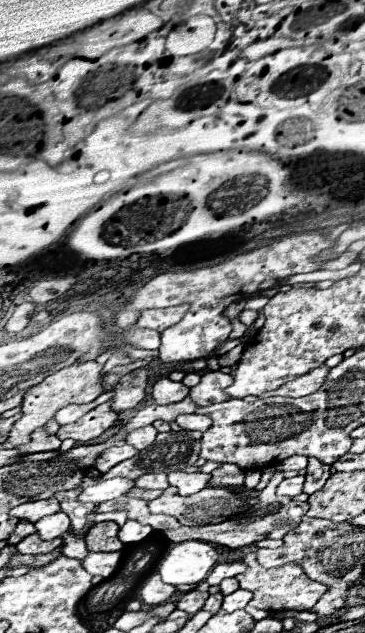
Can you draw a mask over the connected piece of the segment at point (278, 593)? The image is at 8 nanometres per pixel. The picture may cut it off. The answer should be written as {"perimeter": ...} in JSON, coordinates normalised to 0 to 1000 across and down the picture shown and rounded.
{"perimeter":[[[644,869],[627,878],[627,888],[655,885],[677,894],[677,900],[655,910],[644,910],[660,923],[660,929],[693,935],[688,945],[688,957],[732,964],[732,967],[770,967],[770,964],[847,964],[868,954],[868,948],[896,935],[896,926],[858,919],[852,913],[836,910],[830,897],[819,897],[819,891],[781,891],[764,897],[721,897],[704,888],[704,875],[699,869]]]}

